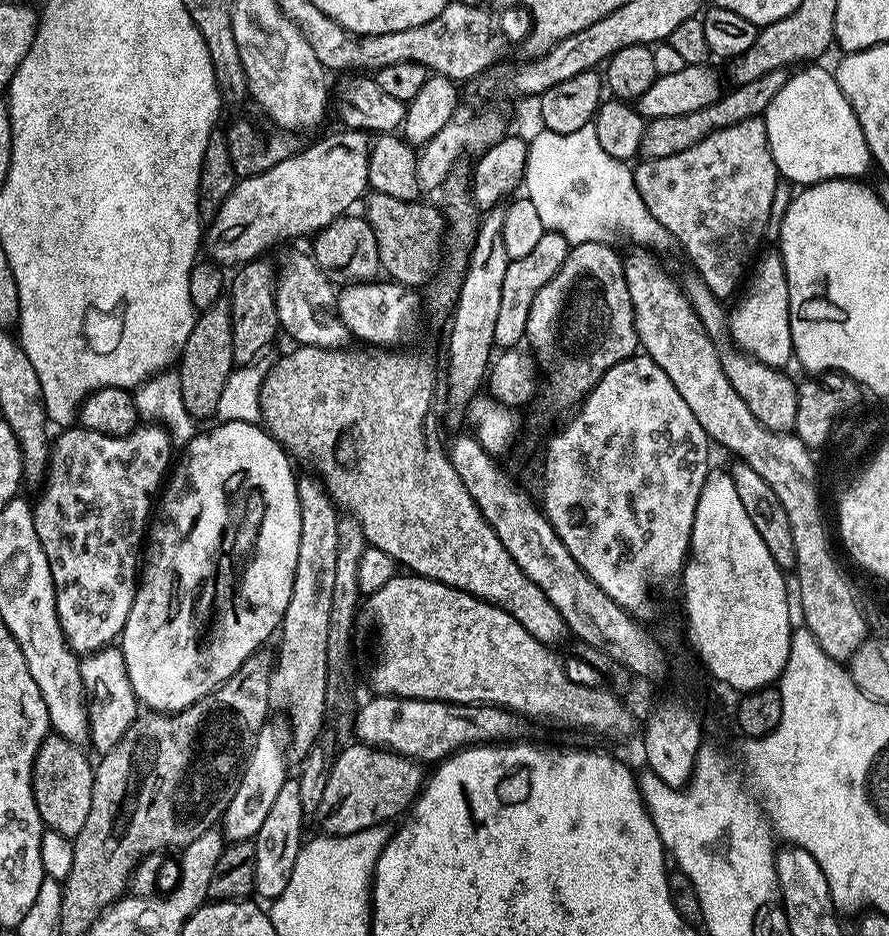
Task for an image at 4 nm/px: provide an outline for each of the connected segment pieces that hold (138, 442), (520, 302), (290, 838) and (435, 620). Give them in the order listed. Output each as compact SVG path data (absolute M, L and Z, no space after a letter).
M151 422L138 426L125 436L107 436L79 426L68 426L61 432L64 433L57 440L55 437L51 441L48 453L48 474L44 477L44 483L39 489L39 492L41 491L40 497L34 500L32 517L34 518L34 530L38 530L38 542L42 542L42 550L46 550L46 558L50 562L50 574L56 591L56 609L66 642L73 652L87 654L96 652L100 648L109 647L123 632L126 626L126 618L130 618L130 606L134 606L134 598L138 587L138 573L142 568L142 541L145 539L146 529L150 523L150 513L154 508L154 497L161 491L162 485L169 475L170 465L173 463L172 451L174 451L174 445L166 429Z
M545 230L538 246L526 254L526 258L508 261L506 280L502 282L502 307L498 310L498 322L494 326L495 343L501 349L515 349L525 339L526 318L530 316L530 306L534 298L558 270L562 270L562 262L566 262L570 245L566 238L558 232Z
M288 778L274 802L274 807L266 813L266 822L262 822L262 830L258 830L255 838L256 857L254 858L254 892L261 901L277 900L290 886L290 874L294 874L294 862L302 847L300 835L304 832L306 819L303 812L302 796L299 794L299 782L296 778Z
M395 574L376 593L369 595L368 612L376 623L376 661L372 664L372 692L415 700L445 700L447 704L496 704L517 714L561 720L572 728L593 728L600 736L628 736L633 713L615 692L591 688L568 677L560 656L538 642L506 610L488 604L442 582L415 574Z

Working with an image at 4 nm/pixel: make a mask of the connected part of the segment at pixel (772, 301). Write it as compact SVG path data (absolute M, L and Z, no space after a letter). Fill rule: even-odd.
M761 251L753 259L750 271L746 276L746 283L739 293L736 305L728 312L728 333L733 345L748 356L766 366L787 369L788 363L794 360L794 342L792 341L792 289L786 282L786 266L782 262L779 251Z

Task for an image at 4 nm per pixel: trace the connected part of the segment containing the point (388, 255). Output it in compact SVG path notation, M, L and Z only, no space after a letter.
M369 191L363 201L363 215L372 227L374 238L378 238L378 258L380 267L385 273L389 272L391 279L397 284L405 285L413 290L419 289L419 284L424 284L442 264L442 245L446 240L446 221L444 213L439 207L424 204L420 200L399 200L390 194Z

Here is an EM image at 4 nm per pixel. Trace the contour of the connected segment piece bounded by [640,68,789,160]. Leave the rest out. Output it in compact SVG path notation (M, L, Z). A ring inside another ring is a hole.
M779 68L773 72L762 74L754 82L737 84L731 90L725 91L719 100L710 106L706 106L697 112L690 114L674 114L674 118L654 118L644 125L644 137L642 138L641 153L649 160L658 158L670 158L674 154L682 154L682 150L688 150L710 135L714 130L722 130L726 126L734 126L743 120L755 120L770 105L771 99L782 90L783 84L788 80L789 73Z

